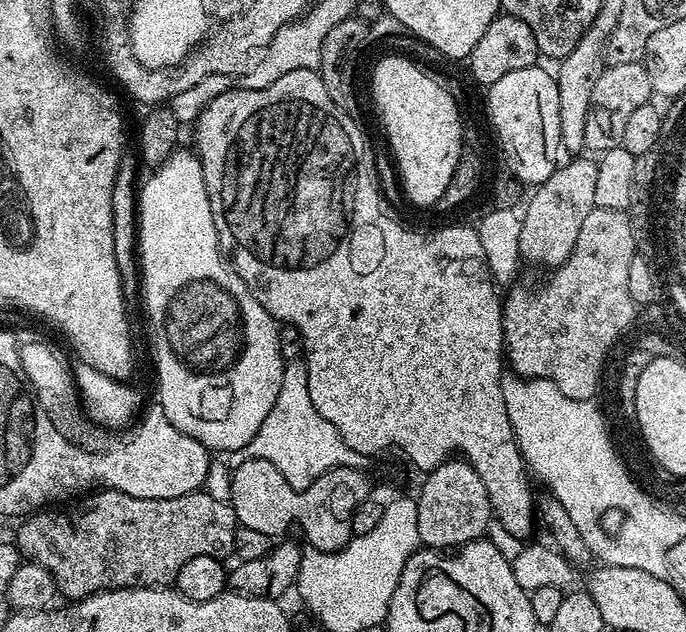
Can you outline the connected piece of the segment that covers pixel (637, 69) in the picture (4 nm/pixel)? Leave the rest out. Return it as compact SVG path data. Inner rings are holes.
M626 62L607 65L602 70L602 74L598 74L598 82L594 82L594 91L590 93L590 110L586 110L585 149L589 153L599 154L620 147L622 133L626 131L634 110L638 110L638 106L649 103L653 96L650 74L643 63Z

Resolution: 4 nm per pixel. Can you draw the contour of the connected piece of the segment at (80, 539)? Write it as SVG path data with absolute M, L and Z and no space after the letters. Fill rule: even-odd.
M113 488L96 490L91 494L85 495L83 498L73 499L63 506L52 506L47 510L33 512L27 518L21 519L19 524L20 529L16 532L14 543L21 557L25 561L50 570L50 574L56 579L59 595L61 597L68 596L64 598L67 598L69 601L85 600L87 596L93 596L96 592L106 592L109 588L158 588L171 585L176 579L178 570L182 570L182 566L186 566L186 562L190 562L190 558L213 556L219 560L224 560L225 558L231 557L235 546L235 532L238 527L235 510L233 510L229 501L224 498L219 500L218 497L211 496L208 490L182 494L178 498L134 498L130 494L119 492Z

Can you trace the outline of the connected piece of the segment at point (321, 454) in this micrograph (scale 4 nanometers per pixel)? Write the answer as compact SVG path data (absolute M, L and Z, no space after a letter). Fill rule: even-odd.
M303 359L289 360L285 363L282 374L282 386L278 390L278 398L266 414L262 426L258 426L258 434L254 434L248 443L247 455L254 459L266 459L282 472L286 481L295 491L305 491L315 479L321 478L334 467L352 467L363 469L366 457L350 450L346 442L342 442L342 434L314 410L314 402L310 402L308 389L308 365Z

